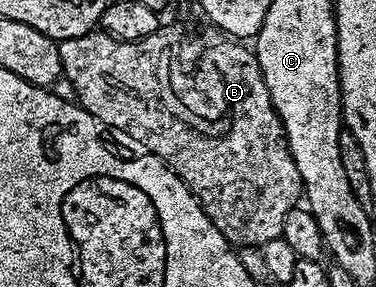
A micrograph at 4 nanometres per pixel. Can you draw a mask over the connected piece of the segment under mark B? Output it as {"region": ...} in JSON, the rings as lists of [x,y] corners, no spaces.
{"region":[[[178,23],[171,27],[159,26],[158,30],[152,32],[150,36],[138,40],[118,39],[117,36],[107,34],[102,29],[89,31],[86,35],[63,39],[58,43],[58,52],[62,62],[62,74],[72,81],[76,89],[76,102],[79,107],[83,107],[93,119],[97,119],[103,128],[111,127],[114,131],[119,131],[122,135],[127,135],[134,143],[139,143],[142,149],[149,154],[156,156],[172,168],[176,177],[184,181],[184,185],[198,199],[199,205],[204,209],[204,213],[220,229],[220,233],[235,248],[257,247],[262,248],[268,241],[282,238],[284,229],[284,217],[293,207],[299,206],[303,198],[302,178],[296,169],[296,161],[292,157],[290,147],[286,143],[286,130],[282,124],[282,119],[278,115],[278,110],[272,105],[272,97],[268,93],[268,85],[264,81],[264,73],[258,64],[258,56],[253,50],[250,51],[245,42],[235,41],[227,37],[217,29],[210,31],[182,31]]]}

